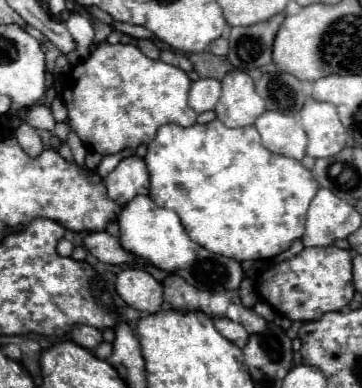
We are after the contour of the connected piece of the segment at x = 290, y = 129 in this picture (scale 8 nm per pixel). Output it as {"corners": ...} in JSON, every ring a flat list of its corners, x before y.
{"corners":[[264,111,256,119,254,127,262,137,262,145,272,153,292,157,298,161,304,157,308,137,292,115,284,115,278,111]]}

